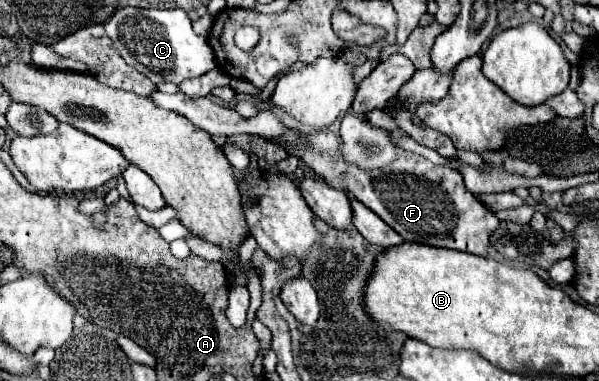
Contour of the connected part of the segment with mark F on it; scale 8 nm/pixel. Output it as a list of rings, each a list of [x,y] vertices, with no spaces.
[[[318,129],[308,133],[298,131],[298,137],[300,139],[296,145],[286,143],[280,137],[266,137],[266,141],[286,149],[290,155],[296,155],[320,179],[330,183],[330,187],[356,197],[386,225],[400,233],[404,241],[466,251],[482,257],[488,253],[490,233],[500,225],[500,219],[464,187],[458,171],[434,165],[422,155],[404,151],[400,147],[396,161],[382,169],[366,171],[342,157],[340,133],[336,129]]]

